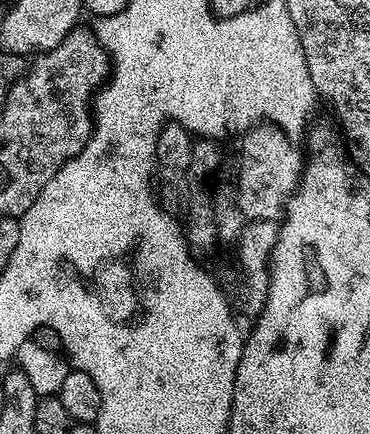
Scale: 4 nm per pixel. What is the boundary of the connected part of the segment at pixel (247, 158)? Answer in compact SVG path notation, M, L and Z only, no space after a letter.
M268 123L245 130L240 141L241 162L235 174L239 209L249 221L277 221L284 214L289 198L301 184L303 153L301 157L297 150L298 142L279 127Z

